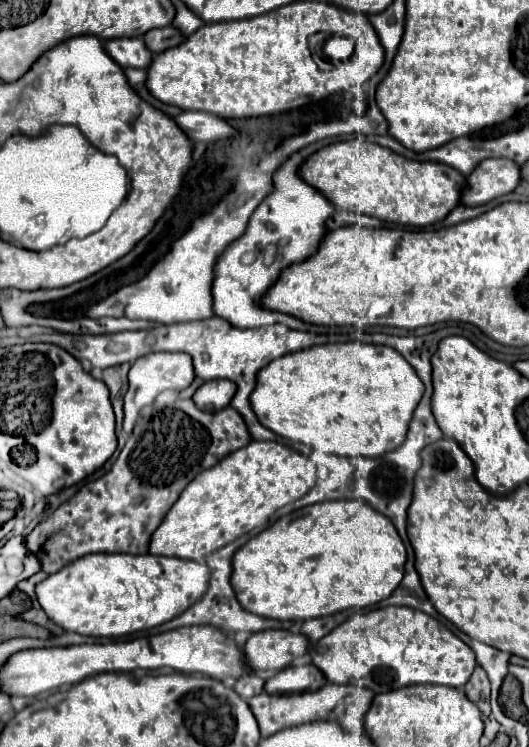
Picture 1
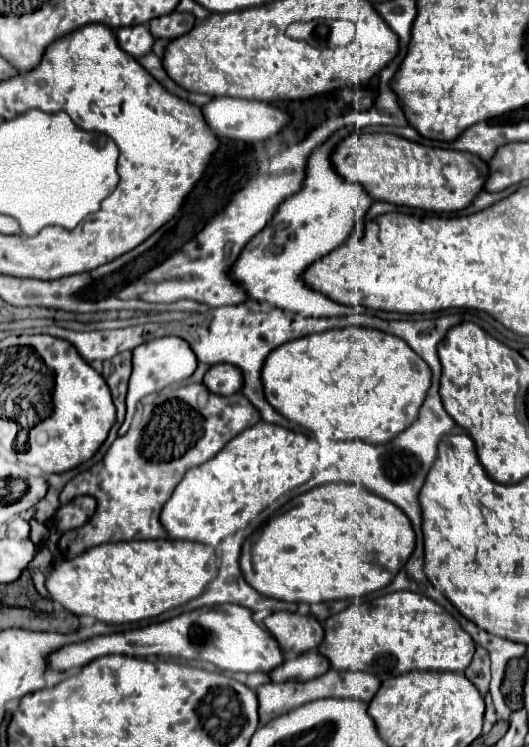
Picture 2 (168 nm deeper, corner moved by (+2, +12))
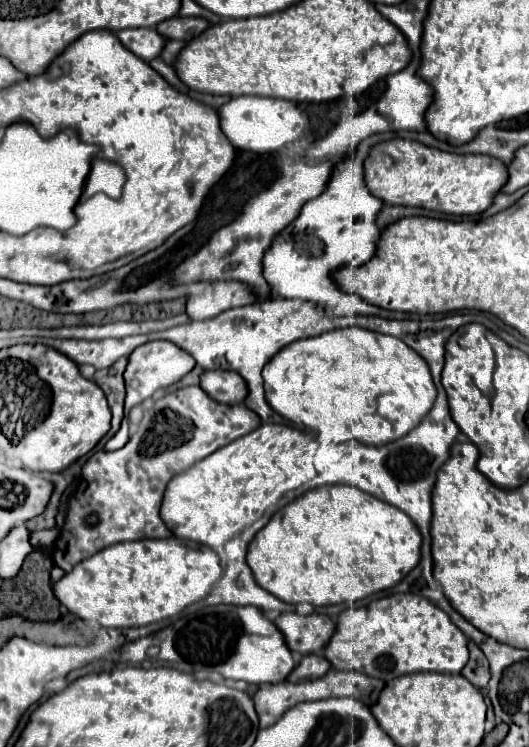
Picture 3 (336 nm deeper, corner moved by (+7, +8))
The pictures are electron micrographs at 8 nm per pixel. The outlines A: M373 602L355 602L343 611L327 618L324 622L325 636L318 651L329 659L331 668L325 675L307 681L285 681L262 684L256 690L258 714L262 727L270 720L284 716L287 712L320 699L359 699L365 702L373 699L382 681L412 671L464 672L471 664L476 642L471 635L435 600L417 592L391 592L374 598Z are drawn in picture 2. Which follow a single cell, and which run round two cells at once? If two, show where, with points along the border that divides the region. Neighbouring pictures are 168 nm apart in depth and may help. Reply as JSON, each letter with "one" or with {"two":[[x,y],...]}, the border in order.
{"A":{"two":[[331,668],[366,671],[372,673],[381,681]]}}

